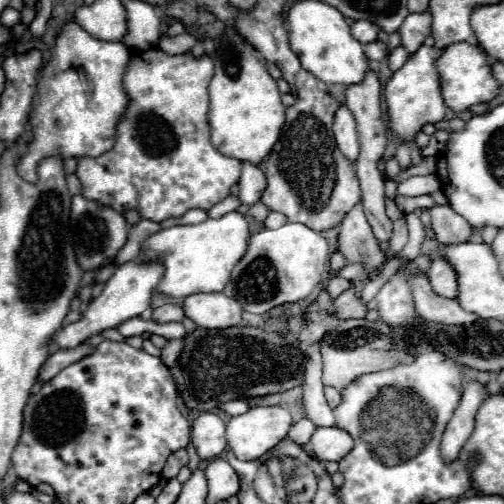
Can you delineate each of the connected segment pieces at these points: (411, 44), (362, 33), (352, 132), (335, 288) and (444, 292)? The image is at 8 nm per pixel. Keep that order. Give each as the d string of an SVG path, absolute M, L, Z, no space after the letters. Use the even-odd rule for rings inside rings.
M410 13L406 17L406 21L400 27L400 39L402 39L402 47L414 55L418 51L418 47L424 43L426 35L430 35L430 13Z
M356 21L350 27L350 31L352 31L352 37L358 39L360 43L364 43L364 45L376 41L376 35L378 35L378 27L374 23L370 23L370 21Z
M340 105L334 117L334 137L338 143L338 149L342 155L350 161L356 163L360 147L358 147L358 135L356 135L356 123L354 115L348 111L346 105Z
M332 277L332 279L330 279L330 283L326 285L326 291L328 291L330 299L332 299L332 301L336 301L336 297L338 297L342 291L346 291L348 287L350 287L350 281L348 281L348 279Z
M444 259L432 261L428 277L430 277L434 293L438 293L440 297L450 297L450 299L456 297L456 293L458 293L456 291L456 273Z

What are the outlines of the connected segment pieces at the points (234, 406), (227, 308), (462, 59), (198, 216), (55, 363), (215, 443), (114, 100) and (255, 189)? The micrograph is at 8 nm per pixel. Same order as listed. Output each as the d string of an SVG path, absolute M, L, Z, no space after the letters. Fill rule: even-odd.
M228 401L228 403L223 403L221 408L228 415L242 415L250 409L250 401Z
M194 293L184 299L184 313L202 329L226 329L242 321L242 307L224 293Z
M454 43L442 51L442 55L438 57L438 61L434 65L440 75L440 89L442 89L444 103L452 111L468 111L472 105L478 105L484 101L488 103L500 91L500 85L492 77L490 65L480 47L474 47L468 43Z
M190 209L190 211L186 211L178 219L178 223L180 225L192 225L192 223L202 223L204 219L206 219L206 211L202 211L202 209Z
M78 345L76 349L68 349L68 351L64 351L64 349L54 351L54 353L46 359L46 363L42 365L40 375L38 375L38 381L42 381L42 383L50 381L50 379L52 379L56 373L60 373L66 365L70 365L70 363L86 357L86 355L92 353L92 351L94 351L94 349L88 347L88 345Z
M200 413L192 421L192 443L200 455L200 459L214 459L226 449L224 421L214 413Z
M68 21L54 39L54 47L50 57L44 61L44 67L40 69L38 79L38 101L30 113L30 139L26 143L26 153L22 153L16 161L18 175L28 181L38 181L38 165L46 157L98 157L112 149L114 145L114 133L116 125L128 105L128 97L122 89L122 75L126 69L126 63L130 59L130 51L120 41L100 41L86 33L76 21Z
M242 163L242 175L238 181L238 199L252 207L260 201L264 189L266 189L266 177L260 171L260 167L252 165L252 163Z

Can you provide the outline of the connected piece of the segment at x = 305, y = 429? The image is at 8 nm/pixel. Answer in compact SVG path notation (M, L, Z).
M304 417L304 419L300 419L298 423L294 423L290 427L290 431L288 431L286 437L290 437L290 441L294 441L296 445L306 445L310 441L314 429L316 429L316 425L310 419Z

